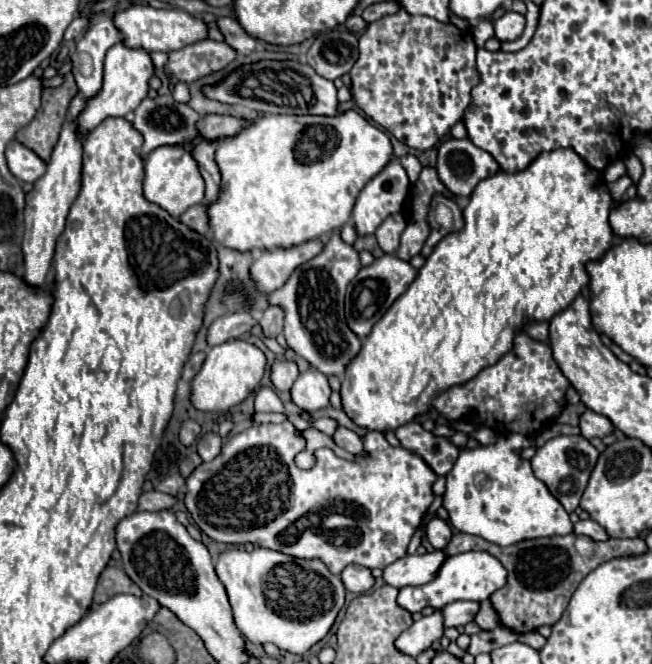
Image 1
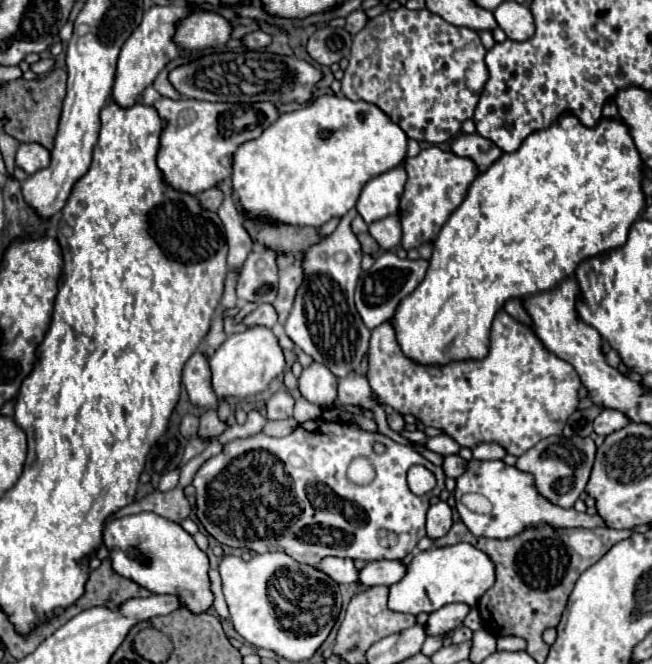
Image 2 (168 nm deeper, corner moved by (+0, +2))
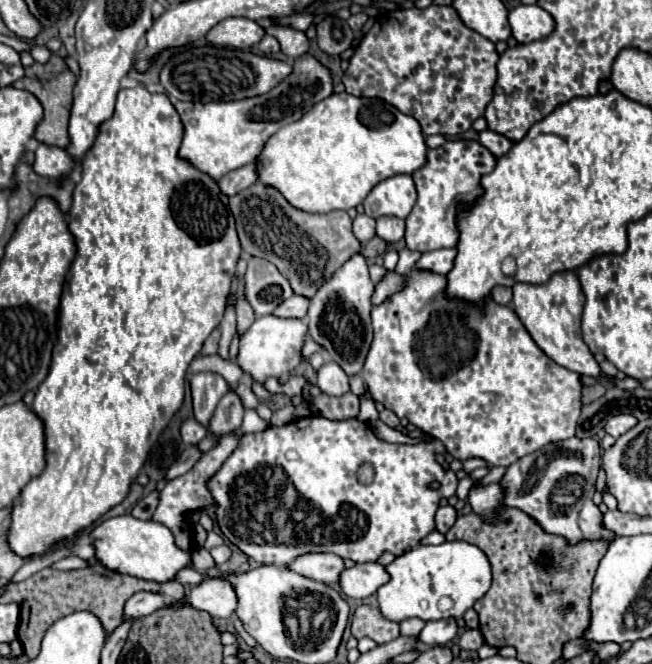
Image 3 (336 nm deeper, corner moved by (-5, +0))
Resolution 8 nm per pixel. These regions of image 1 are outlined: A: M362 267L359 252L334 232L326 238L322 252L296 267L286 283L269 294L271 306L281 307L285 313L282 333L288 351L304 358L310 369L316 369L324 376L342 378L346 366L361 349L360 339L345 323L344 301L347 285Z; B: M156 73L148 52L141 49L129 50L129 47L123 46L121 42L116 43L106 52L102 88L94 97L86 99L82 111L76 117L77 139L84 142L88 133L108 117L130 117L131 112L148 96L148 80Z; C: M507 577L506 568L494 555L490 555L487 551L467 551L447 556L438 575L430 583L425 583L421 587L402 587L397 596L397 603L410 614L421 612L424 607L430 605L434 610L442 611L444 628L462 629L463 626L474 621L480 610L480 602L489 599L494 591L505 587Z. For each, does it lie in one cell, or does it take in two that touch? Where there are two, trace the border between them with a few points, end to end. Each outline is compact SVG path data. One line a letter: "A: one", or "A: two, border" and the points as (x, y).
A: one
B: one
C: two, border (479, 602), (461, 599), (450, 602), (440, 609)

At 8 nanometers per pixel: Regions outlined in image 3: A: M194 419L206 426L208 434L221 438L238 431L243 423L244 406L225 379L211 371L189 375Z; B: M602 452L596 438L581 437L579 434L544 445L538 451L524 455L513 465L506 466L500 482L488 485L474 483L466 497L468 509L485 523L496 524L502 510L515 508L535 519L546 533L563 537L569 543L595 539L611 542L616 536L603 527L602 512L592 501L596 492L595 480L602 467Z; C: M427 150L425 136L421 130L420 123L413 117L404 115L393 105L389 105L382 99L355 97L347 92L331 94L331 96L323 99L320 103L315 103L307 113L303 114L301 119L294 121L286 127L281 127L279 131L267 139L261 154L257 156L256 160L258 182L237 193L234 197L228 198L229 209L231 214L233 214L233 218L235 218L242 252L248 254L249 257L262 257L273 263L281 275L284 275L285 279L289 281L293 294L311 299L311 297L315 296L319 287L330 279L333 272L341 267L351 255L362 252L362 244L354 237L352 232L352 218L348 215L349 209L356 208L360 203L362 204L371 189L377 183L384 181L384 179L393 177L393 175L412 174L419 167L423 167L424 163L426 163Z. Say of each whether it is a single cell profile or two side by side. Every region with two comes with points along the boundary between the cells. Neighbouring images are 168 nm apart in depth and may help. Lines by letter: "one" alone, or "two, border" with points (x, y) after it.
A: two, border (230, 390), (216, 404), (207, 425)
B: two, border (500, 481), (505, 489), (503, 502), (508, 507)
C: two, border (258, 182), (275, 188), (289, 203), (306, 212), (327, 213), (336, 209), (347, 212)

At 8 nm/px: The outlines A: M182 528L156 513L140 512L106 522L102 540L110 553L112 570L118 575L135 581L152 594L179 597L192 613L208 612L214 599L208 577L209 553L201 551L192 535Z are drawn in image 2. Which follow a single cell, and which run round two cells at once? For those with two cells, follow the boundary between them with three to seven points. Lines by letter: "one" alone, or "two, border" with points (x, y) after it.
A: one

